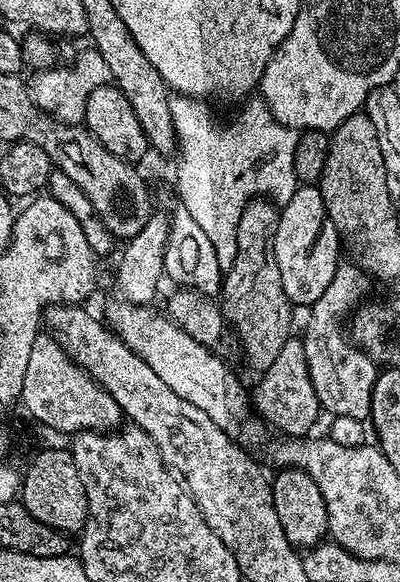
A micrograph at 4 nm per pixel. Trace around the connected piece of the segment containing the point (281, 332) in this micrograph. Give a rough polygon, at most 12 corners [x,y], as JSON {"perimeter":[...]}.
{"perimeter":[[252,200],[221,309],[256,372],[292,337],[281,288],[279,210]]}

